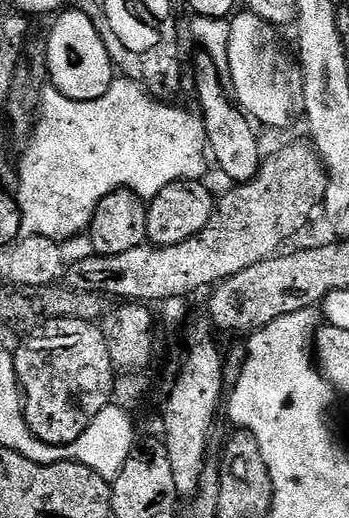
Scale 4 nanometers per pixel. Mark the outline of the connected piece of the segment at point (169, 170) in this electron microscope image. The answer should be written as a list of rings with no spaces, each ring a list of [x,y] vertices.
[[[113,78],[110,89],[94,101],[74,101],[49,85],[43,91],[41,118],[25,146],[20,163],[16,200],[20,209],[20,236],[40,236],[61,243],[65,264],[88,260],[95,254],[85,232],[102,197],[126,188],[145,201],[178,180],[201,180],[206,171],[207,135],[203,116],[149,95],[132,79]]]

